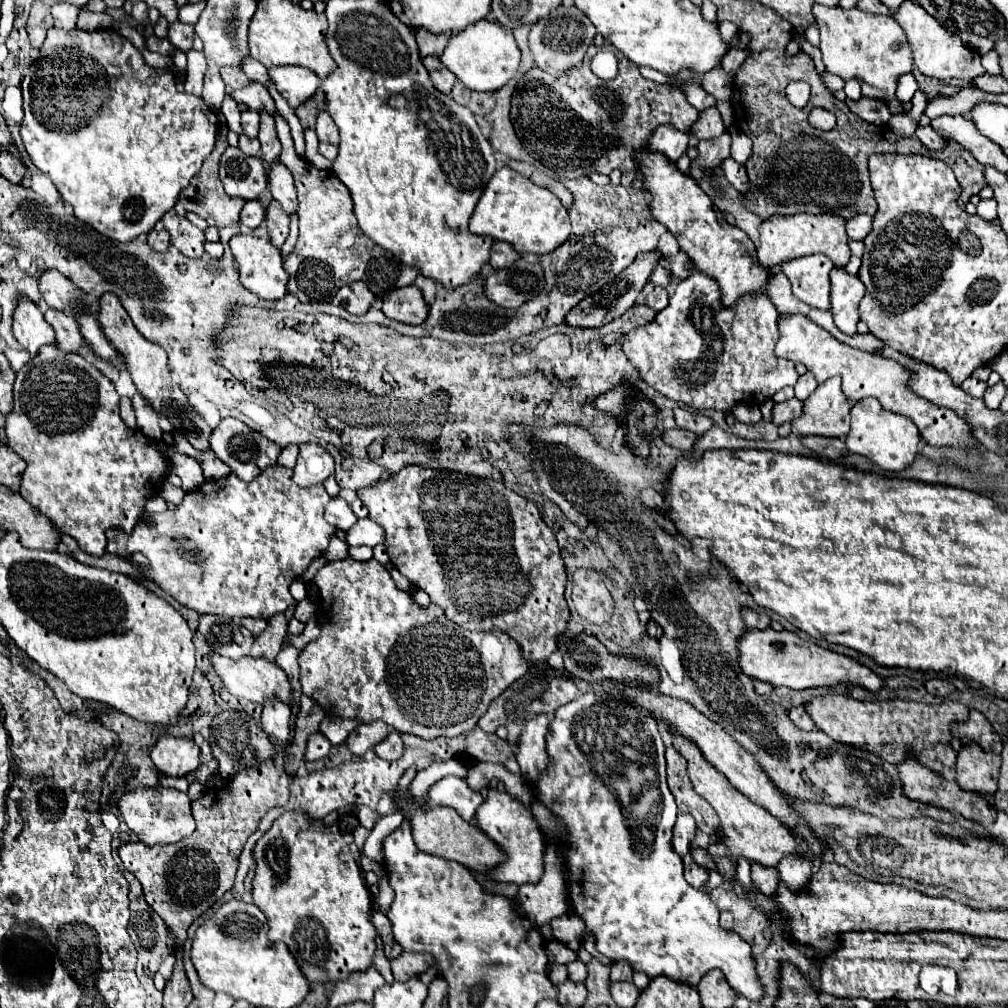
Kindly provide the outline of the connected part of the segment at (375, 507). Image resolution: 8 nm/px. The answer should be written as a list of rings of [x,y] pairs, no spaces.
[[[420,466],[402,468],[392,478],[360,490],[358,498],[368,508],[368,518],[384,528],[390,562],[412,586],[424,590],[452,622],[470,631],[500,630],[510,634],[522,646],[522,654],[530,664],[546,662],[558,650],[558,638],[570,618],[564,600],[566,570],[556,538],[532,502],[492,478],[468,478],[466,474]]]

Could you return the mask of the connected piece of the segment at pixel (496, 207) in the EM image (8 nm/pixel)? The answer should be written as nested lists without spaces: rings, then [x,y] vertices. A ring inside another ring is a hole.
[[[504,166],[496,170],[488,182],[474,214],[470,218],[472,234],[486,234],[494,240],[502,240],[514,246],[516,252],[530,252],[536,256],[550,254],[562,246],[570,236],[570,218],[560,200],[546,188],[538,188],[532,180]]]

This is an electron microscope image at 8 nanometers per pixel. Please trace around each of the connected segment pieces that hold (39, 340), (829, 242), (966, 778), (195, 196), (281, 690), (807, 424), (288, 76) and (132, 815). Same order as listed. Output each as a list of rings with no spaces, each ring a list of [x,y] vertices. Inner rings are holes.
[[[28,296],[18,298],[18,304],[14,308],[12,332],[22,348],[30,352],[30,356],[34,356],[40,346],[54,342],[52,326],[44,320],[40,308]]]
[[[794,214],[794,216],[778,216],[770,218],[760,224],[760,246],[758,246],[758,262],[760,266],[774,268],[780,262],[810,256],[810,254],[826,254],[834,266],[844,268],[852,256],[848,248],[848,234],[846,234],[846,222],[844,218],[838,216],[828,216],[828,214]]]
[[[968,742],[960,748],[956,760],[956,782],[966,790],[994,794],[998,788],[998,772],[1002,758],[984,752],[978,744]]]
[[[220,128],[218,130],[218,142],[210,154],[210,158],[206,158],[206,162],[202,164],[202,170],[198,172],[198,176],[194,176],[190,180],[190,186],[186,186],[186,190],[182,190],[180,194],[180,202],[184,204],[184,208],[188,212],[194,212],[198,214],[200,218],[204,218],[210,226],[216,226],[216,228],[224,228],[224,226],[234,226],[240,222],[240,210],[244,206],[244,200],[242,198],[232,198],[224,192],[222,188],[222,182],[218,178],[218,158],[222,156],[222,150],[228,146],[226,142],[226,132],[228,128]]]
[[[212,654],[212,664],[214,664],[214,670],[218,672],[218,676],[222,678],[224,686],[228,688],[228,692],[236,698],[244,698],[244,700],[250,700],[250,702],[256,702],[256,704],[264,704],[268,698],[274,698],[274,700],[280,700],[288,706],[294,704],[292,700],[292,686],[288,682],[288,676],[284,674],[284,670],[274,664],[274,662],[266,662],[266,660],[256,660],[256,658],[240,658],[238,662],[230,660],[230,658],[222,658],[220,654]]]
[[[840,378],[820,384],[804,402],[804,414],[792,422],[798,436],[846,438],[850,432],[850,406],[840,390]]]
[[[278,66],[274,70],[268,70],[268,74],[276,82],[278,92],[294,110],[308,102],[320,86],[320,78],[302,66]]]
[[[138,788],[128,792],[118,808],[124,816],[126,826],[138,834],[140,842],[156,846],[156,844],[176,844],[194,832],[194,818],[190,814],[190,800],[186,794],[170,788]]]

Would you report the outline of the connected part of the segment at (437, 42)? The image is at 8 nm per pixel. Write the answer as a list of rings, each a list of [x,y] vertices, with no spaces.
[[[423,28],[416,31],[416,42],[418,42],[418,48],[420,48],[420,56],[422,58],[440,56],[444,52],[444,46],[446,46],[449,38],[450,36],[434,36]]]

